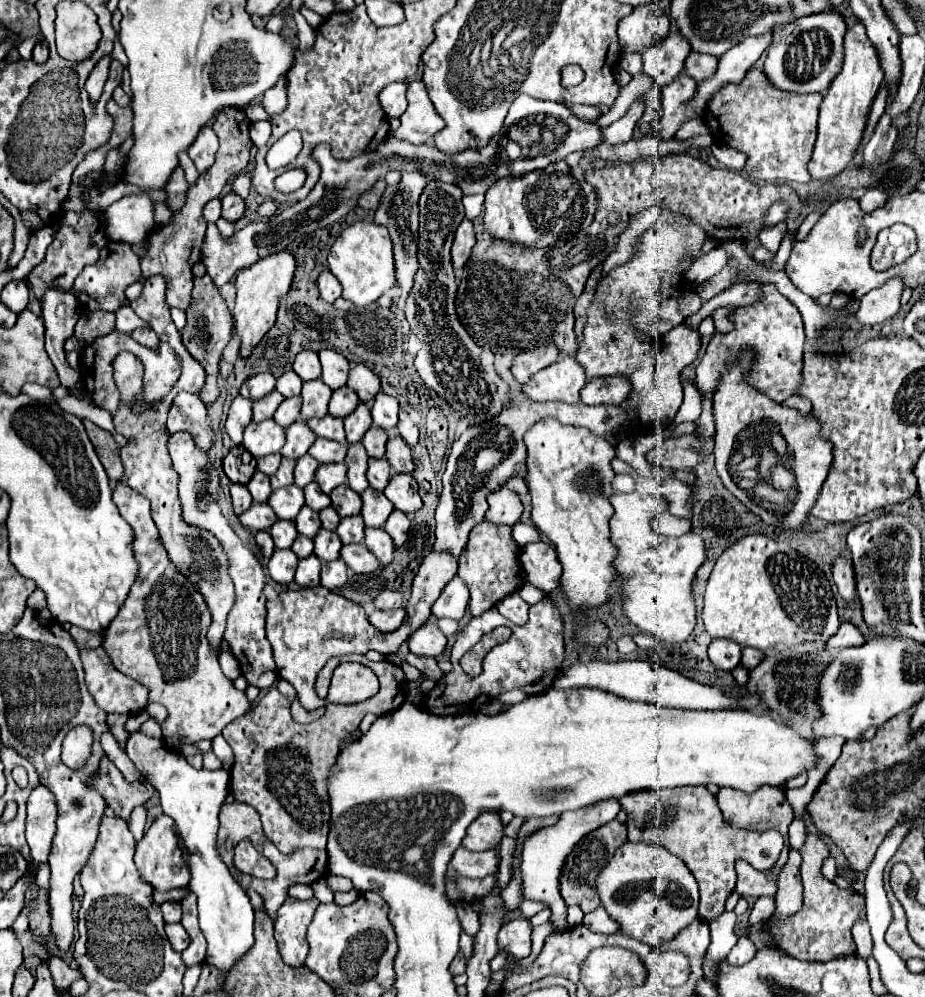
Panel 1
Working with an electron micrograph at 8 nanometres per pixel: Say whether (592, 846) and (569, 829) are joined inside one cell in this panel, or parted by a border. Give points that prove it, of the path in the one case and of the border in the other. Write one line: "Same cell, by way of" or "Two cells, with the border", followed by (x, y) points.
Two cells, with the border (562, 873), (566, 858), (574, 850), (575, 845), (582, 838), (586, 838), (588, 834), (591, 834), (591, 831), (616, 819)

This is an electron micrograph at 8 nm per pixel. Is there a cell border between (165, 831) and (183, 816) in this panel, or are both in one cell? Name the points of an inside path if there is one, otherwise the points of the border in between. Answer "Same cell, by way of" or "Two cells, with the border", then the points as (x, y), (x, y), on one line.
Two cells, with the border (163, 814), (173, 819), (177, 835), (180, 839), (180, 844), (185, 852), (186, 862), (190, 869), (190, 881), (187, 889)

